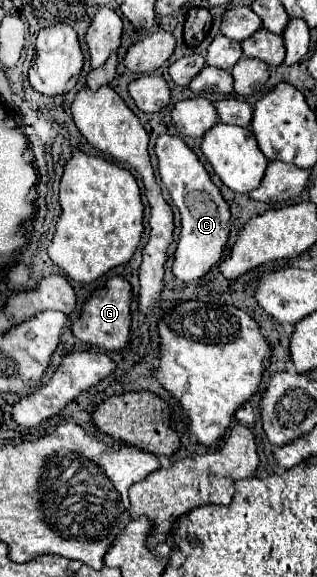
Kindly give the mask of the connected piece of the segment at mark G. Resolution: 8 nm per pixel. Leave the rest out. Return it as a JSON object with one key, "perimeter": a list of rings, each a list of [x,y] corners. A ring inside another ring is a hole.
{"perimeter":[[[122,277],[108,279],[106,287],[84,303],[80,319],[72,325],[74,335],[80,341],[88,343],[90,347],[98,347],[104,351],[122,351],[130,343],[130,325],[132,325],[130,303],[132,303],[132,285]]]}

